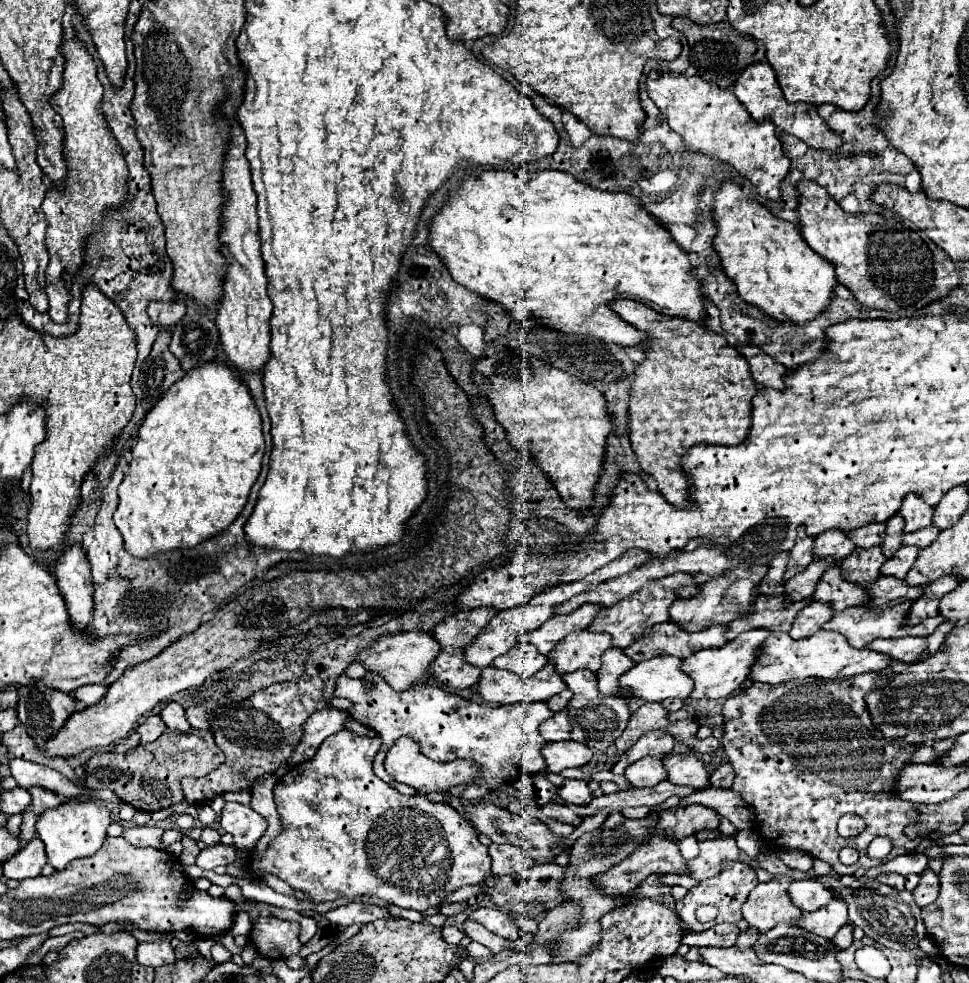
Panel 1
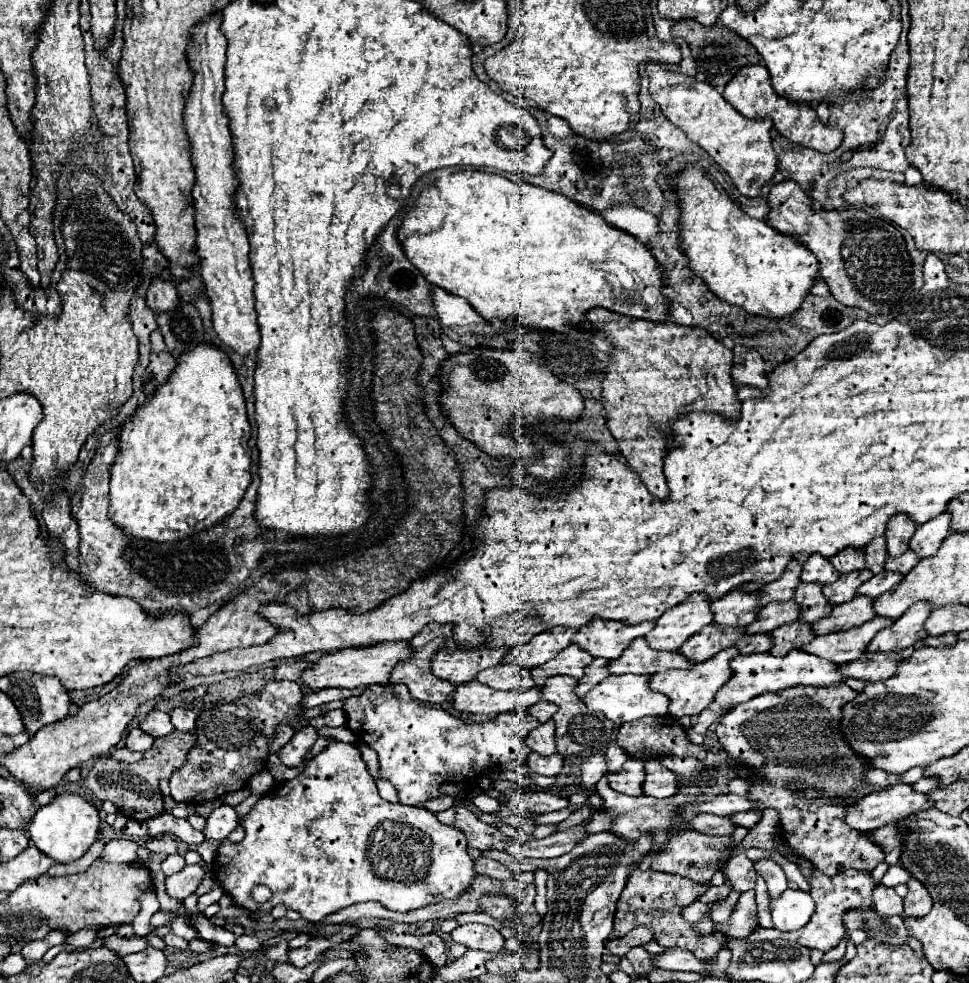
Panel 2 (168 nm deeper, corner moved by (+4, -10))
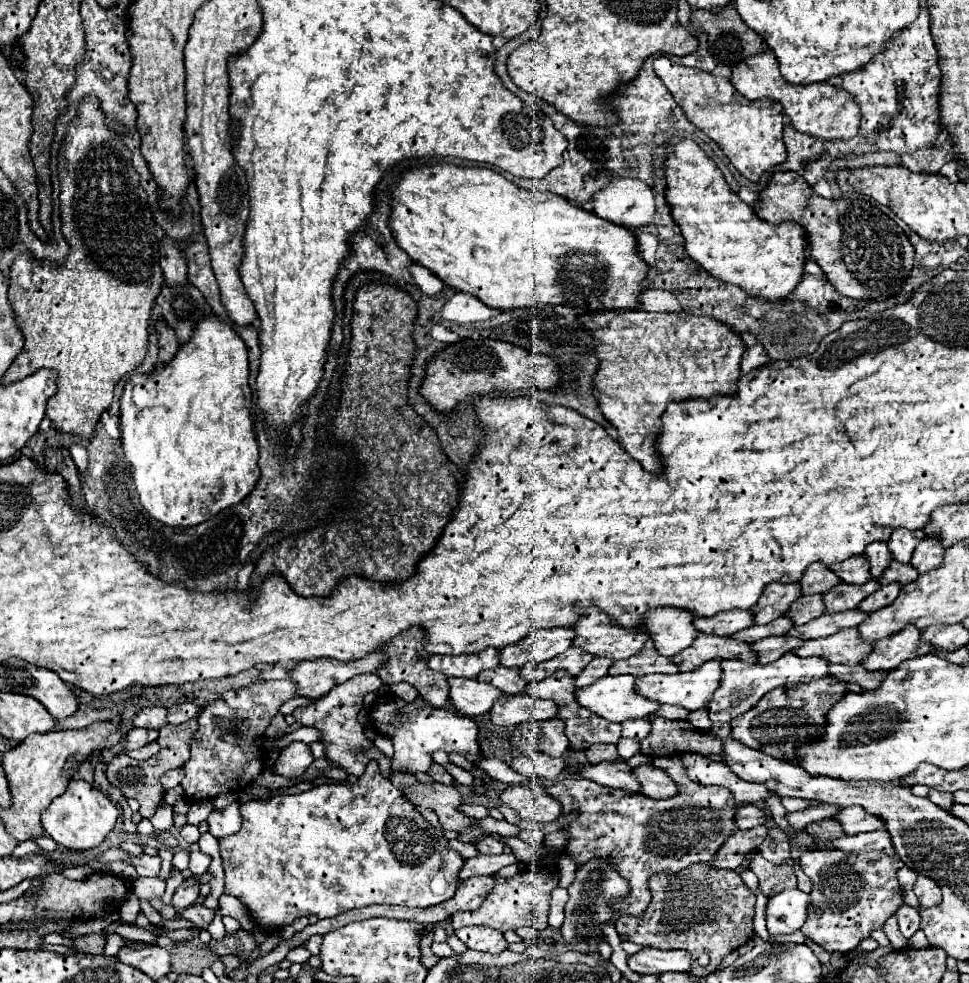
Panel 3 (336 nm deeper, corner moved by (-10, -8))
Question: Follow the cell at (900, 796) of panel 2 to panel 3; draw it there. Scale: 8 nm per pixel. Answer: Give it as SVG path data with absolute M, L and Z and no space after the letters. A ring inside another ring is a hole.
M858 806L842 808L834 818L842 820L842 828L850 836L860 834L860 832L872 832L872 830L884 830L886 828L886 822L880 816L868 814L864 808L858 808Z

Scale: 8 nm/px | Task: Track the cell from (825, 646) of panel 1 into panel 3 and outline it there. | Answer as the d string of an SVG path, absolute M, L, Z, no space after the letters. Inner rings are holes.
M794 652L780 656L776 662L770 664L746 664L742 660L722 660L722 688L714 694L714 700L710 702L710 720L712 722L730 722L736 716L744 714L752 706L758 704L758 700L768 694L770 690L784 686L784 684L798 684L798 682L810 682L828 676L830 662L826 658L800 658Z

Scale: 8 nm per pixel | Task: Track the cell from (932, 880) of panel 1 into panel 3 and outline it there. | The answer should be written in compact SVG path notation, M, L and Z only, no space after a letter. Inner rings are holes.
M922 874L918 876L918 880L914 884L914 894L920 900L920 908L932 908L942 902L942 894L940 894L938 884L934 884L934 880L930 880Z

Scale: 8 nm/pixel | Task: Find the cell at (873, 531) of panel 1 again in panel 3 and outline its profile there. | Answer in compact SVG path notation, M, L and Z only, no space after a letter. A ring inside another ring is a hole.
M864 554L860 556L850 556L848 560L830 566L844 582L850 584L864 584L870 578L870 562L866 560Z

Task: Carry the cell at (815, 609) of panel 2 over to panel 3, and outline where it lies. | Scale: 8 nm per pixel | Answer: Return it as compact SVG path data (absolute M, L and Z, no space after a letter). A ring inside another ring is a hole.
M810 594L810 596L800 596L790 610L786 612L786 616L790 616L796 624L806 624L818 616L822 616L826 612L826 604L824 604L824 596L822 594Z

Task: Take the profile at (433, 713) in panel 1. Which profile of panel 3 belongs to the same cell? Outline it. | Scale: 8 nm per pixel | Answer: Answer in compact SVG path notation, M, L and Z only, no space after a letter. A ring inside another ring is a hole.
M394 694L380 696L378 702L370 710L372 726L378 734L386 736L394 744L394 756L392 756L392 768L394 772L402 774L418 774L428 772L432 768L432 754L436 750L444 752L456 752L462 754L468 762L476 762L482 756L482 750L478 746L478 726L468 716L458 716L444 708L434 708L418 696L414 702L406 702Z

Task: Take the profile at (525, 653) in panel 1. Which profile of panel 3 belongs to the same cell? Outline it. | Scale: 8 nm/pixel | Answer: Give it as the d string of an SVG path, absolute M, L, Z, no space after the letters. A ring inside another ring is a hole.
M498 666L494 670L484 670L478 674L478 680L496 686L506 694L522 694L526 690L526 680L520 674L520 668Z

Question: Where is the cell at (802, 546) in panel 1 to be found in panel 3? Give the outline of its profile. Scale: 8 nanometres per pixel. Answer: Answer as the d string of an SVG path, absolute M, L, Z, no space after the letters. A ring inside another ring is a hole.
M770 582L758 604L754 604L752 612L756 616L756 624L768 624L770 620L782 616L788 612L790 604L802 594L800 590L800 582L792 582L792 584L782 584L782 582Z

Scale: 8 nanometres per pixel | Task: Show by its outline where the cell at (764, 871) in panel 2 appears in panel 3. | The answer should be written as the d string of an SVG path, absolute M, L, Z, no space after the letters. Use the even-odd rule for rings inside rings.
M774 822L768 828L768 836L760 844L760 854L772 864L784 864L786 860L790 860L788 834L782 832L778 826L774 826Z

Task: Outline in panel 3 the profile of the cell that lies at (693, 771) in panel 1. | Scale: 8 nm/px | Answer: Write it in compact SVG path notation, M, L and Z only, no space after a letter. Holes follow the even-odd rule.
M646 764L634 768L634 772L638 772L638 780L642 780L642 794L654 798L672 798L678 794L678 784L666 774L666 770Z

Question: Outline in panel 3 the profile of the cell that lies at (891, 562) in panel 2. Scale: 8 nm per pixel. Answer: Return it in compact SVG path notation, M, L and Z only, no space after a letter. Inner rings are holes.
M894 560L890 564L890 568L886 568L886 572L878 578L880 584L890 584L890 582L900 582L900 584L908 584L914 582L918 578L918 570L912 564L902 564L898 560Z

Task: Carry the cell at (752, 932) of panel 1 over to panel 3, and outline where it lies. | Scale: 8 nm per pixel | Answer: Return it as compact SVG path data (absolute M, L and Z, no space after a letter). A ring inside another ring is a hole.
M798 850L798 852L800 852L798 862L802 864L802 870L808 876L812 876L810 896L814 896L814 912L810 912L810 920L806 920L801 931L806 938L812 938L812 942L822 944L824 950L830 952L854 950L862 938L870 936L872 930L882 928L884 922L902 904L902 890L898 886L896 872L904 864L902 860L898 860L898 856L890 856L884 852L860 852L860 854L822 852L822 850L812 852Z

